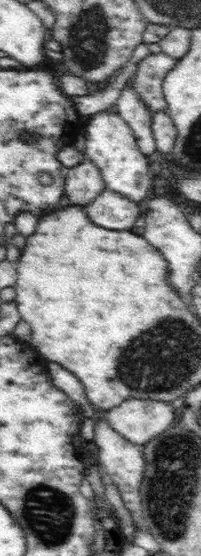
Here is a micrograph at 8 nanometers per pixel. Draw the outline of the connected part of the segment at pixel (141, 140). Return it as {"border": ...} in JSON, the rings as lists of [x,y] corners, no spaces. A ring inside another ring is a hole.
{"border":[[[131,79],[126,83],[114,106],[118,115],[128,122],[128,126],[136,136],[140,151],[150,155],[157,148],[152,131],[152,113],[141,103],[140,97],[137,97],[135,91],[131,89],[131,85],[129,85]]]}

